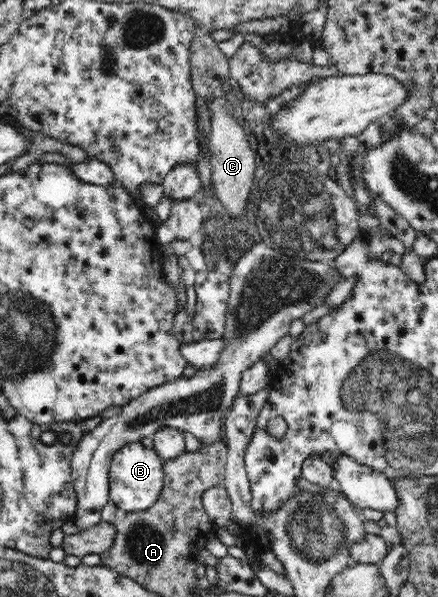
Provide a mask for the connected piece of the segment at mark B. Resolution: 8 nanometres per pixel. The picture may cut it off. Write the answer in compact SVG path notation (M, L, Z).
M141 442L124 445L114 454L109 472L111 506L118 510L119 514L147 510L161 498L164 485L163 465L154 448L144 447Z

